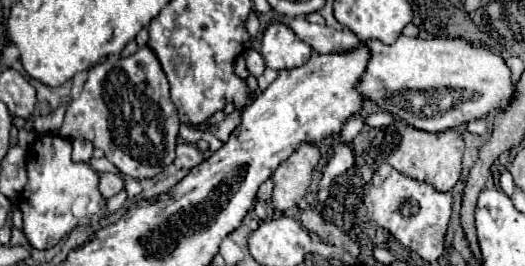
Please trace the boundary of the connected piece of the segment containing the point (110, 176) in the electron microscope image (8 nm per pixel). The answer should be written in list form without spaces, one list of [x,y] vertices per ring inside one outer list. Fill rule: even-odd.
[[[100,173],[100,193],[110,199],[124,189],[124,179],[116,173]]]

